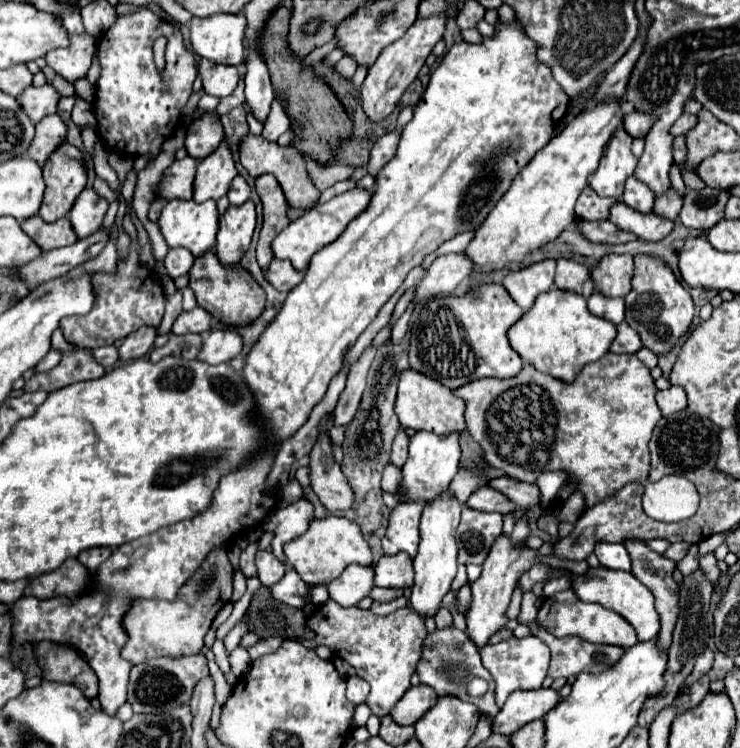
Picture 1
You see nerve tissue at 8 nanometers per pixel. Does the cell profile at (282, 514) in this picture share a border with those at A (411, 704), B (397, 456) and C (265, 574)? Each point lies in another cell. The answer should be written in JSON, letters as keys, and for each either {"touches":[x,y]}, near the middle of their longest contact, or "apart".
{"A":"apart","B":"apart","C":{"touches":[277,557]}}

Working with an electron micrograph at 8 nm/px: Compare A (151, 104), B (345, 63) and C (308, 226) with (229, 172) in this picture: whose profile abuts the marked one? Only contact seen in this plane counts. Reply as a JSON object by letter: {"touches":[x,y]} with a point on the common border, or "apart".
{"A":"apart","B":"apart","C":"apart"}

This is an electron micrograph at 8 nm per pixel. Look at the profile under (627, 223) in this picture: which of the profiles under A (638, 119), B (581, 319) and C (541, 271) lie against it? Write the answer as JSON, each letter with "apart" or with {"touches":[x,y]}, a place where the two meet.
{"A":"apart","B":"apart","C":"apart"}

